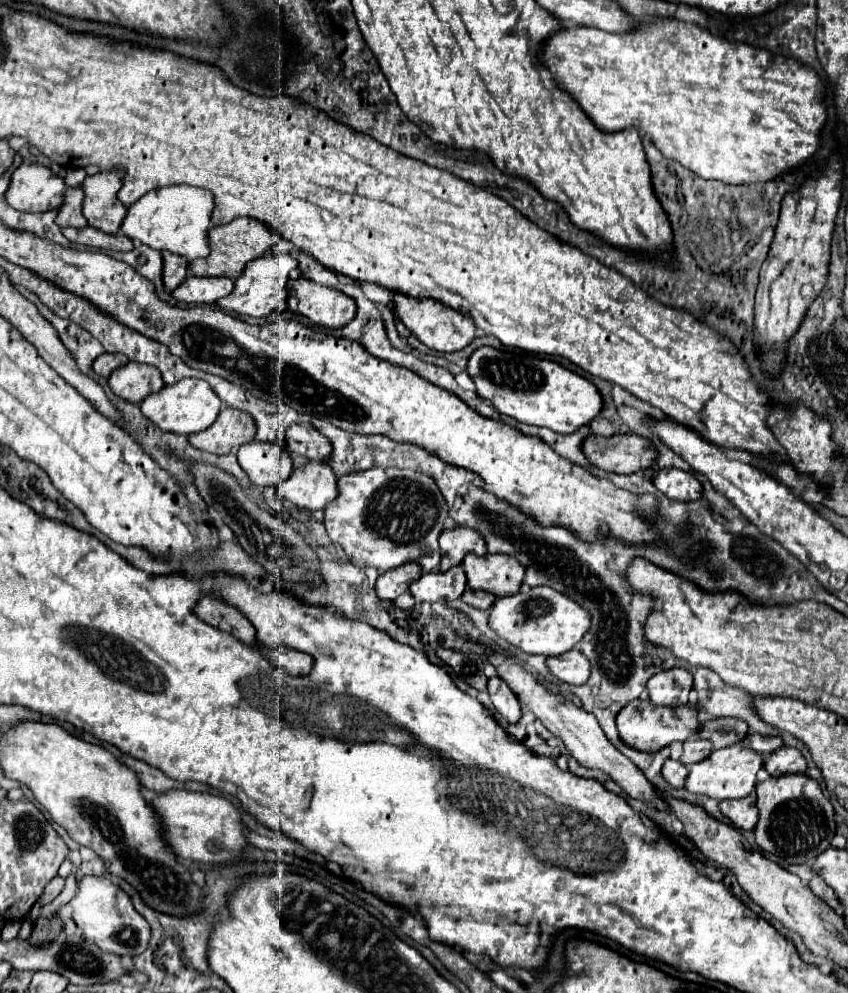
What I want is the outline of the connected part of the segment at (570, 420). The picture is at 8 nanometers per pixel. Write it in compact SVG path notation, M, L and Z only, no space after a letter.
M479 347L471 357L469 357L469 363L467 363L467 373L469 377L475 381L477 385L477 393L491 401L493 407L507 415L507 417L513 417L517 419L519 423L527 423L527 425L537 425L537 427L549 427L551 431L555 433L561 433L561 435L569 435L573 431L577 431L579 427L583 425L589 425L601 411L603 407L603 399L601 399L601 393L599 389L587 381L585 377L561 367L559 363L555 361L549 361L549 359L541 359L541 357L535 357L531 353L525 353L525 351L519 351L519 349L509 349L509 351L503 351L503 349L493 349L493 347Z

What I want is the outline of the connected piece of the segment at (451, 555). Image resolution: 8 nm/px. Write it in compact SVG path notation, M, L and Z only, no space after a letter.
M455 527L455 529L445 529L439 537L441 545L441 571L447 571L453 565L459 565L467 553L477 553L477 555L487 555L485 539L479 531L473 531L471 527Z

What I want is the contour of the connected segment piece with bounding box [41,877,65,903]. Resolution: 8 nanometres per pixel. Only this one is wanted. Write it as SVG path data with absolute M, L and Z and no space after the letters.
M55 877L47 887L45 887L45 891L43 891L43 895L41 895L41 899L43 899L43 903L49 903L49 901L53 901L59 893L61 893L61 889L63 889L63 885L65 885L65 879L63 877Z

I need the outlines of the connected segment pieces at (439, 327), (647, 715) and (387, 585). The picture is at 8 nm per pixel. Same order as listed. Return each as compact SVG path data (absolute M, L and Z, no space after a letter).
M393 295L393 305L395 305L395 315L403 321L403 325L407 329L411 329L411 333L417 335L417 339L427 345L429 349L441 351L441 353L455 353L461 351L463 347L467 347L477 333L477 327L473 323L471 315L465 315L461 311L453 311L451 307L445 307L443 303L435 301L435 299L411 299L407 295Z
M637 699L621 709L621 713L617 715L617 729L625 745L637 751L655 753L671 745L673 741L687 741L689 737L693 737L701 729L701 721L699 721L697 707L689 707L689 705L687 707L653 707L649 699L647 701Z
M405 563L401 567L395 567L393 571L385 571L379 575L375 585L377 597L393 601L401 593L405 593L409 585L417 581L419 577L421 577L421 567L417 567L417 563Z

